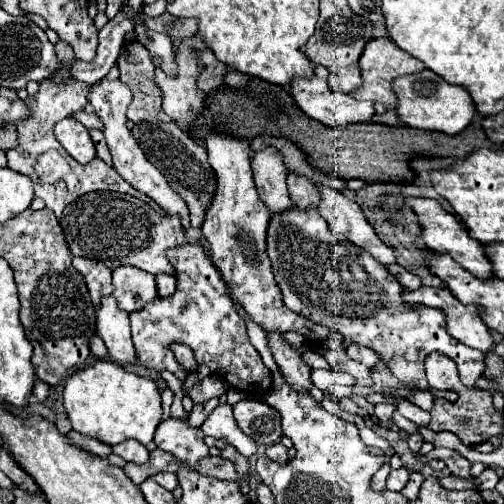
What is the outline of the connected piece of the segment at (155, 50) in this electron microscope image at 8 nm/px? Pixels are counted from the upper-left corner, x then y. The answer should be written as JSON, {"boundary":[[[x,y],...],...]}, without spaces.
{"boundary":[[[148,34],[152,38],[150,44],[146,44],[148,52],[154,56],[154,60],[162,66],[166,74],[176,74],[176,64],[172,62],[172,42],[164,34]]]}

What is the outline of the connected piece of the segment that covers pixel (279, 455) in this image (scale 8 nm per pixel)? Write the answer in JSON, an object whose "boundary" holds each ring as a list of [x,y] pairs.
{"boundary":[[[276,442],[276,444],[272,444],[268,450],[266,450],[266,456],[270,458],[270,460],[276,460],[276,462],[286,462],[288,460],[288,454],[286,454],[288,450],[280,444],[280,442]]]}

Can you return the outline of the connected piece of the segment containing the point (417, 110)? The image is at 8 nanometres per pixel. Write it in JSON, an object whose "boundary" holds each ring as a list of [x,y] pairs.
{"boundary":[[[422,70],[418,74],[396,78],[394,90],[398,96],[396,112],[400,114],[402,122],[412,128],[438,130],[444,134],[458,134],[476,116],[476,106],[474,106],[472,98],[468,96],[470,92],[464,90],[464,86],[448,84],[444,78],[436,76],[432,70]]]}

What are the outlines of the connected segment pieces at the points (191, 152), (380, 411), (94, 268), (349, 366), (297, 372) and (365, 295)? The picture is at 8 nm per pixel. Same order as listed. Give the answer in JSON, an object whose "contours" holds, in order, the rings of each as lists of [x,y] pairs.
{"contours":[[[[144,122],[132,130],[132,136],[134,140],[140,140],[140,148],[144,150],[146,158],[166,176],[172,190],[178,192],[180,198],[188,204],[192,228],[200,228],[216,194],[216,174],[208,164],[206,148],[184,134],[176,122]]],[[[384,402],[384,404],[376,404],[376,406],[374,406],[374,414],[378,416],[378,422],[380,422],[380,426],[382,426],[382,428],[388,428],[388,430],[396,428],[396,424],[392,422],[394,404],[390,404],[390,402]]],[[[72,258],[72,266],[84,276],[92,304],[100,310],[102,296],[112,294],[112,270],[104,266],[104,262],[96,262],[92,258]]],[[[346,360],[344,364],[338,364],[336,370],[352,374],[356,378],[356,388],[360,388],[360,390],[372,388],[372,372],[370,372],[368,366],[360,364],[360,362],[354,362],[354,360]]],[[[268,332],[268,342],[274,354],[274,360],[284,376],[284,380],[288,382],[288,386],[292,390],[296,390],[298,394],[308,394],[312,388],[312,380],[310,380],[310,368],[302,362],[300,354],[294,352],[282,338],[278,332]]],[[[288,210],[284,214],[272,214],[268,226],[268,256],[276,274],[276,282],[282,290],[284,304],[294,310],[296,314],[310,318],[316,324],[330,326],[334,332],[346,336],[354,344],[362,344],[372,348],[380,360],[392,370],[392,374],[412,390],[430,392],[434,398],[442,397],[450,402],[455,401],[455,392],[448,390],[434,390],[428,386],[424,360],[430,352],[442,352],[456,360],[460,380],[466,388],[474,386],[478,378],[482,378],[482,370],[486,370],[484,354],[456,342],[456,338],[448,336],[446,330],[446,314],[438,308],[428,308],[422,304],[406,304],[404,302],[404,286],[388,272],[386,266],[380,266],[368,252],[350,244],[344,236],[332,232],[328,222],[318,214],[318,210]]]]}

